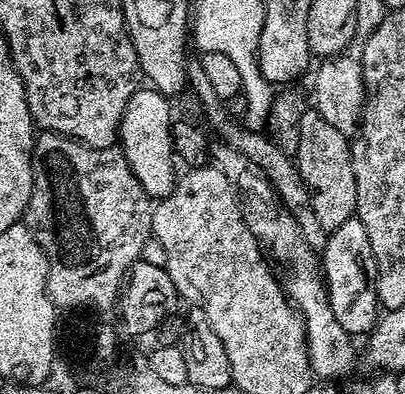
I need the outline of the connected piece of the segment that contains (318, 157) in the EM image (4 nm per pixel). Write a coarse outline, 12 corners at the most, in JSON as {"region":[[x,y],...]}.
{"region":[[315,110],[299,118],[295,161],[331,233],[354,219],[350,137]]}

